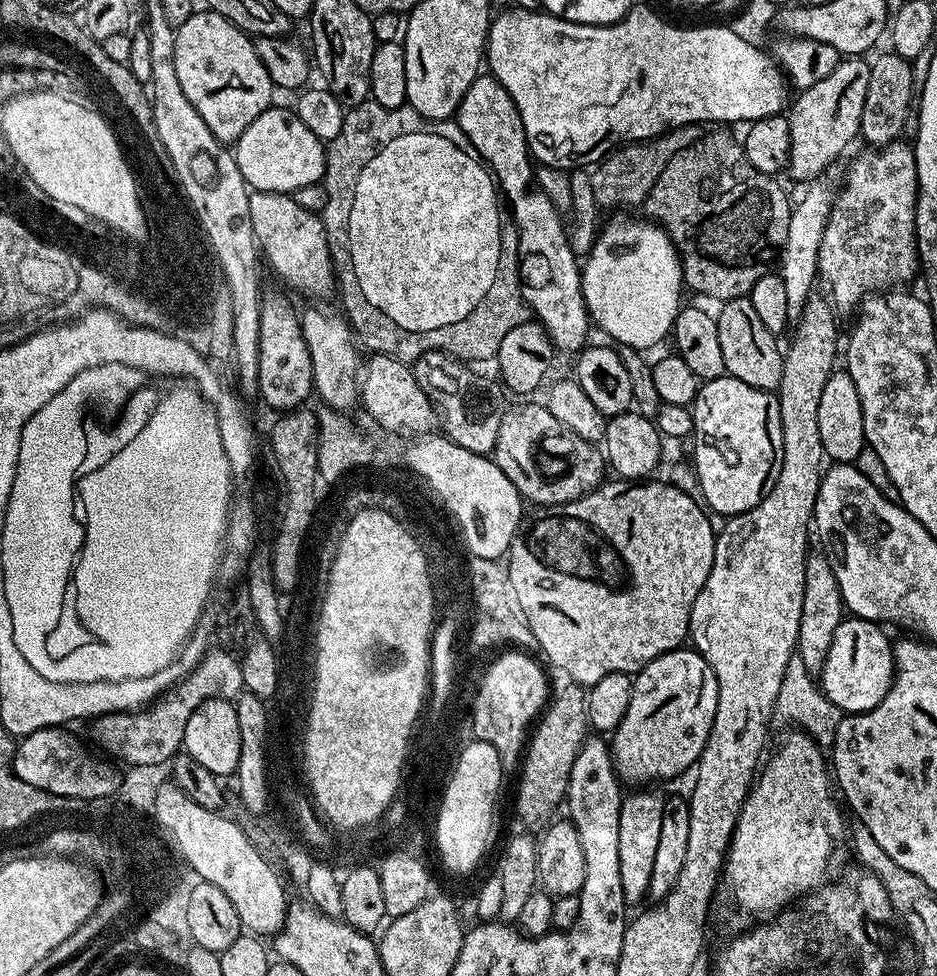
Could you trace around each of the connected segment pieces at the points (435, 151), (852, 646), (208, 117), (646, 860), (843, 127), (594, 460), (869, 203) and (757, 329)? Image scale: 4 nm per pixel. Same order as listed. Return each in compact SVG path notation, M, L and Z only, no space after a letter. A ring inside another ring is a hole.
M404 136L404 140L396 140L396 144L388 144L388 152L384 152L384 156L380 156L380 160L376 160L376 164L368 164L368 172L364 172L364 176L356 176L358 178L358 186L354 186L354 207L350 209L350 256L354 258L354 273L358 274L358 286L362 290L362 294L366 298L366 302L370 302L373 309L383 308L388 315L399 320L400 324L407 325L408 328L435 328L437 325L446 324L449 320L460 320L465 312L472 308L476 300L483 295L485 288L491 284L492 274L495 271L497 243L499 242L499 232L502 225L500 218L500 204L502 208L502 200L498 195L498 185L491 172L487 167L471 151L456 152L456 148L452 148L452 144L444 144L444 140L436 140L436 136Z
M844 618L834 632L833 642L826 654L824 668L818 675L818 684L824 696L841 708L844 714L869 712L886 698L896 674L892 657L893 641L888 641L885 629L879 623L859 618Z
M196 10L182 27L175 29L175 35L174 68L182 84L182 93L186 94L186 98L195 110L198 110L214 138L227 146L235 145L246 126L250 126L250 122L254 122L258 114L262 114L274 104L274 85L270 74L266 74L266 66L262 66L262 58L258 58L253 37L211 10Z
M632 790L620 802L618 814L618 874L622 874L622 894L629 905L636 904L648 896L650 874L654 874L654 854L658 851L658 837L662 835L662 810L665 797L652 790Z
M864 58L841 59L834 70L822 82L814 82L814 86L803 89L800 96L791 101L786 115L790 122L790 158L788 159L787 175L796 180L811 182L825 175L824 171L843 154L852 139L860 136L860 123L862 122L862 108L866 101L866 90L869 89L871 63Z
M516 403L520 404L504 409L494 459L502 474L514 482L521 497L528 502L533 500L536 506L565 504L600 487L605 479L604 468L606 472L601 449L593 441L575 436L543 403Z
M897 139L888 145L880 147L869 147L866 152L862 153L856 161L848 168L848 173L844 176L844 185L838 188L832 201L832 209L830 210L830 218L826 222L826 230L822 234L822 244L818 246L818 280L821 285L823 283L828 287L827 295L830 297L831 303L835 305L841 313L848 312L857 307L860 301L869 294L879 294L897 286L904 286L912 275L917 275L918 265L920 264L920 255L916 252L916 153L911 143L905 142L903 139Z
M747 296L723 301L719 308L720 312L717 311L715 317L718 342L722 345L725 373L738 378L738 382L746 382L746 386L775 393L782 382L784 365L784 353L781 345L776 345L777 337L770 330L766 330L766 326L758 319L758 314Z

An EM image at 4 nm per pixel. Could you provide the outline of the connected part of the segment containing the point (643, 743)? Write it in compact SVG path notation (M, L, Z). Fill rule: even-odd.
M681 646L674 652L667 652L658 658L654 658L639 672L635 673L632 681L632 693L630 694L630 706L626 710L626 718L616 727L610 736L610 747L612 749L612 762L616 766L616 775L628 786L648 786L651 780L672 780L680 776L684 771L691 769L696 761L700 759L702 750L706 746L706 738L710 738L710 726L714 726L714 714L718 710L718 682L714 678L714 670L700 656L699 652L688 646Z

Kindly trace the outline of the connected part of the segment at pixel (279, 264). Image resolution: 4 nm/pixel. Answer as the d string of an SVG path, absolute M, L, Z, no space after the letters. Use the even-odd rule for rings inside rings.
M249 191L250 221L263 259L284 284L297 288L304 296L324 296L336 288L328 235L324 221L310 210L298 206L295 195L282 192Z

